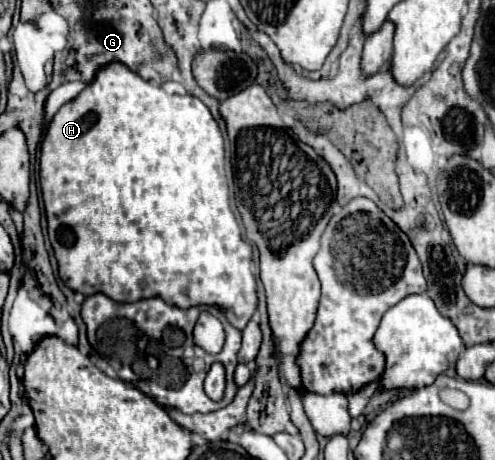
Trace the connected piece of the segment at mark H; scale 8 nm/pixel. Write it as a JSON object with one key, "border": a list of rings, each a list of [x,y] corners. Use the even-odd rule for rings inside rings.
{"border":[[[111,63],[103,67],[89,83],[89,87],[81,91],[81,95],[77,95],[77,99],[65,103],[57,111],[41,143],[41,191],[47,211],[49,239],[57,257],[59,277],[63,279],[63,283],[73,291],[83,293],[85,297],[93,293],[105,293],[119,303],[133,303],[145,297],[161,297],[165,303],[179,309],[189,309],[195,305],[215,305],[225,311],[227,321],[235,329],[243,331],[257,309],[257,283],[251,273],[253,247],[241,239],[241,227],[237,225],[235,215],[229,207],[229,189],[223,165],[223,133],[219,129],[219,123],[213,119],[209,107],[201,99],[193,95],[169,95],[159,85],[147,83],[121,63]]]}

